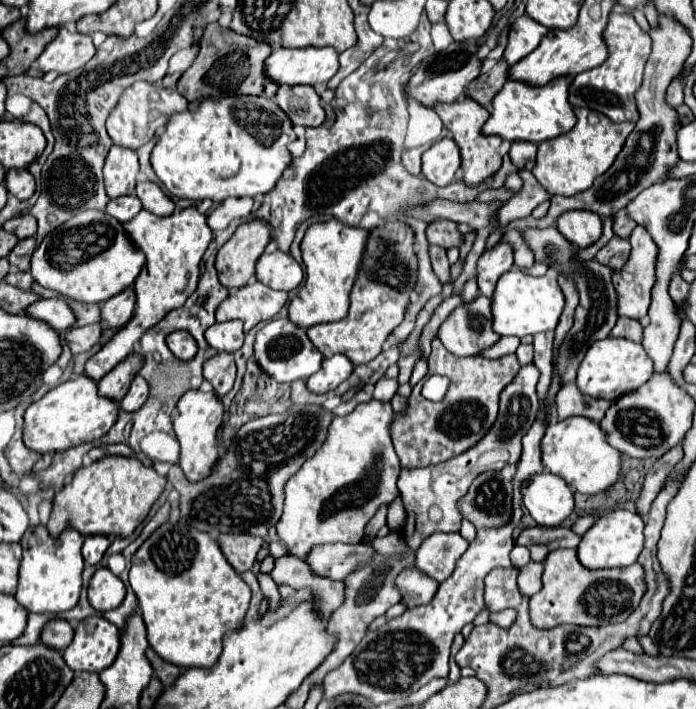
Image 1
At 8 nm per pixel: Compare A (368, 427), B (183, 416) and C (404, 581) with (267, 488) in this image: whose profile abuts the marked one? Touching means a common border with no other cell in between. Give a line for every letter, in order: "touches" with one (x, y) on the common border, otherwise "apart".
A: touches (299, 468)
B: touches (202, 477)
C: apart

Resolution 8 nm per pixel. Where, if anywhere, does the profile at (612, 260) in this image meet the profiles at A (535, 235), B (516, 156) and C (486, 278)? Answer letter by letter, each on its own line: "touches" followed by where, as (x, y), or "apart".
A: touches (605, 264)
B: apart
C: apart

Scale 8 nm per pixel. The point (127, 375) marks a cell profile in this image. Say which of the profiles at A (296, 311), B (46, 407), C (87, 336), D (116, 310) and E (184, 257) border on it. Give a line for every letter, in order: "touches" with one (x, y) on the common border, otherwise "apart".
A: apart
B: touches (106, 395)
C: apart
D: apart
E: touches (117, 364)

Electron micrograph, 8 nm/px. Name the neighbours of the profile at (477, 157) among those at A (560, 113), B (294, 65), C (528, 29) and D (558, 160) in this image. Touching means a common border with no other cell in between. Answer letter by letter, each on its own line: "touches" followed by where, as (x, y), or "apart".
A: touches (485, 133)
B: apart
C: apart
D: apart

